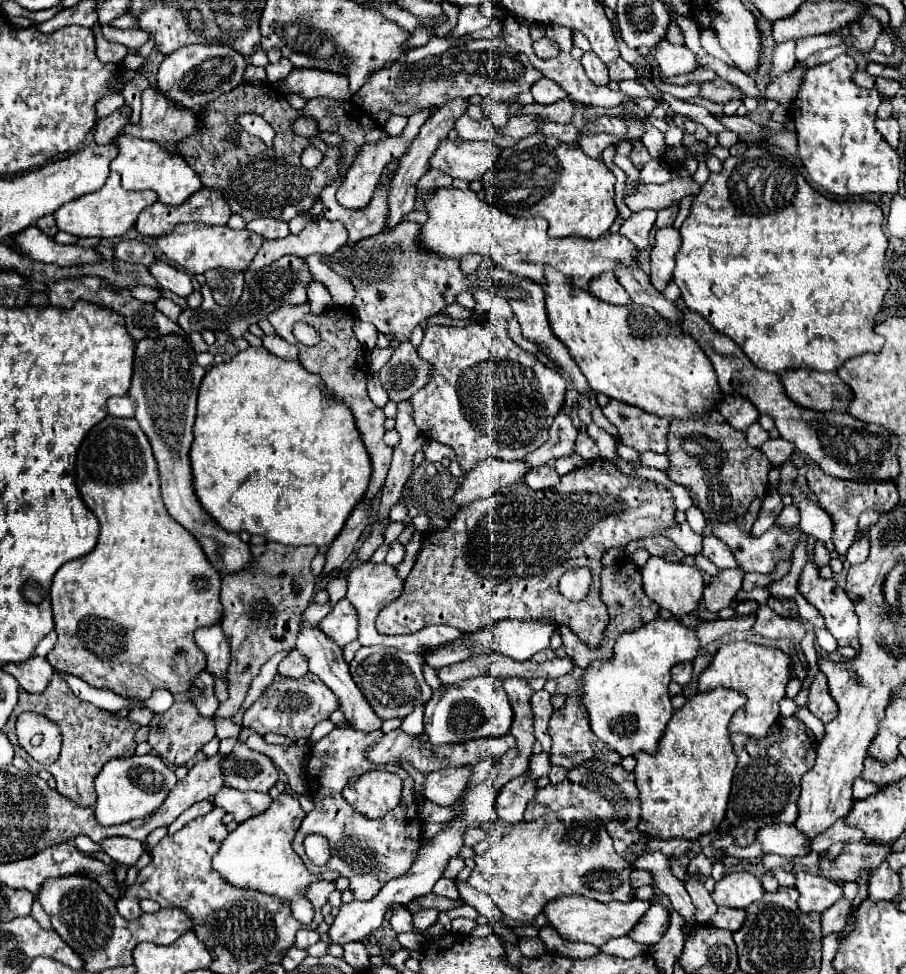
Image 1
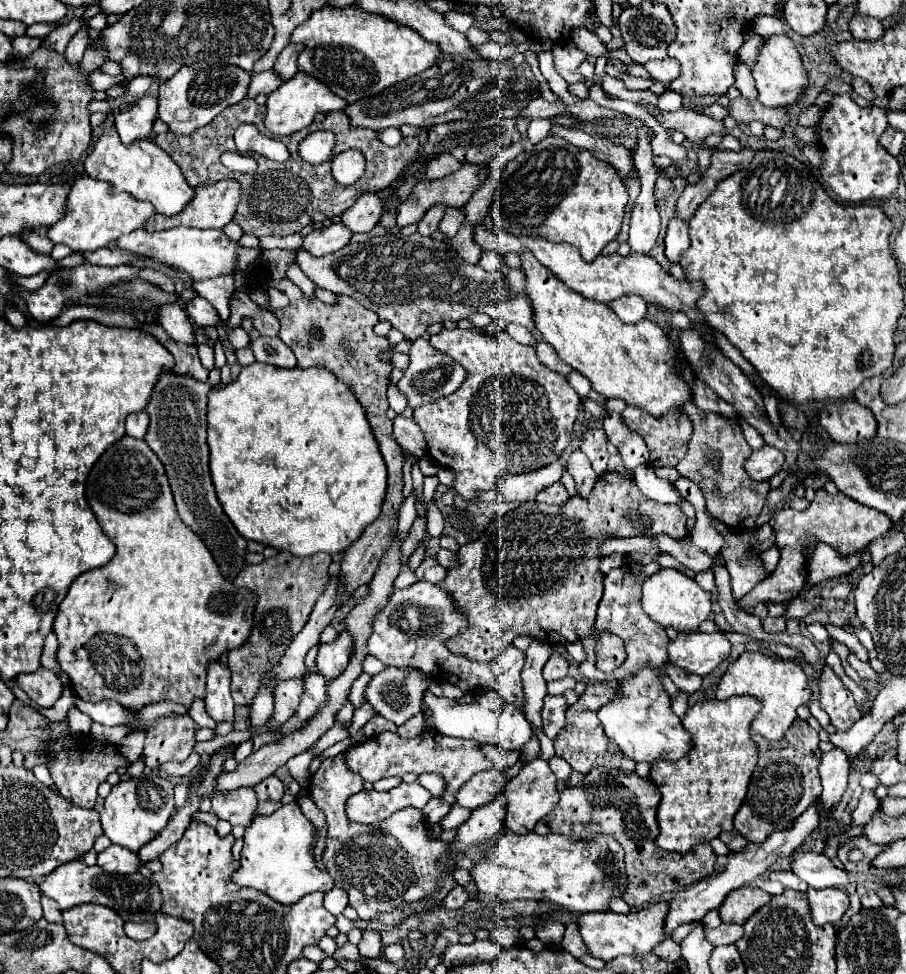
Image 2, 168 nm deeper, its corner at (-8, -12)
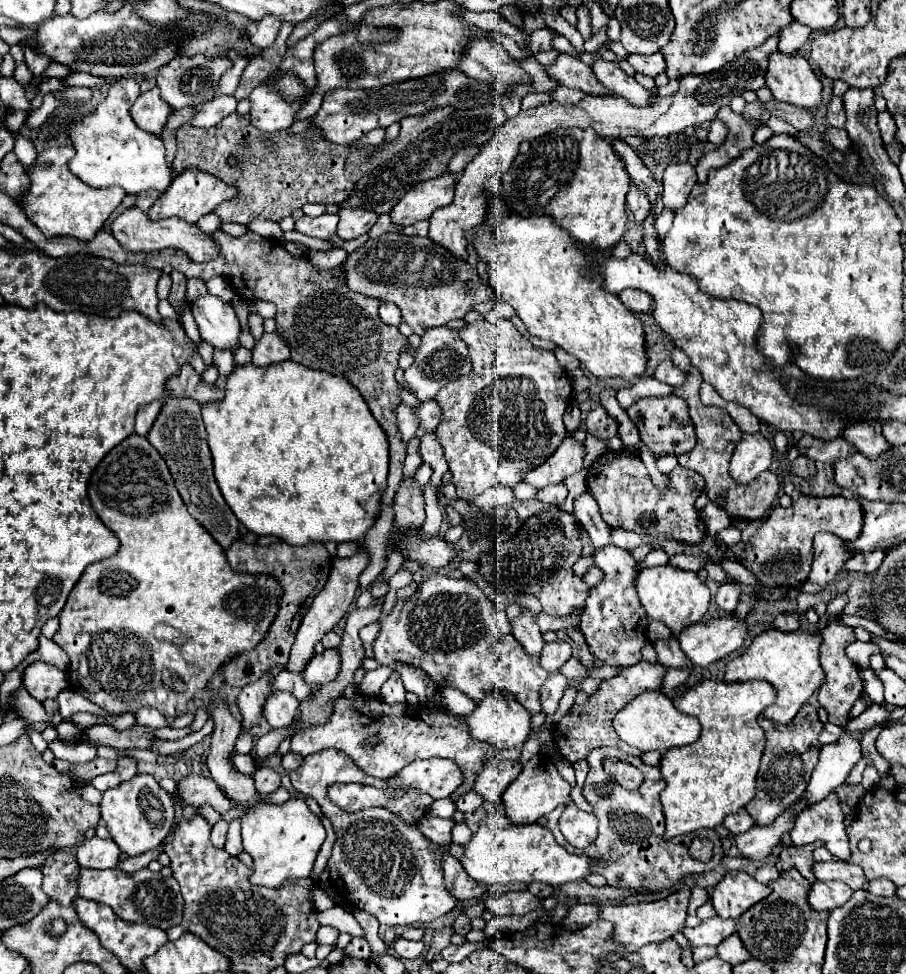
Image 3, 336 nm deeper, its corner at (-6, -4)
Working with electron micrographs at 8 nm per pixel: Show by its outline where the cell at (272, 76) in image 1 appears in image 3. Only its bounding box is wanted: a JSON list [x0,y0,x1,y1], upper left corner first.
[192,96,236,128]

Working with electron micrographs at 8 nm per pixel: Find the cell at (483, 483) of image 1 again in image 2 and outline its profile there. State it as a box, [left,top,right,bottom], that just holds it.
[498,460,566,502]

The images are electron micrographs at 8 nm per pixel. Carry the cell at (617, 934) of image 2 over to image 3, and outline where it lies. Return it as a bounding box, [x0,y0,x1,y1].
[600,888,690,950]

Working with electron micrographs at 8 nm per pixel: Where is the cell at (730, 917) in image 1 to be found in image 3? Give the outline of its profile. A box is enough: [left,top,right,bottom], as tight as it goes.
[682,918,736,948]

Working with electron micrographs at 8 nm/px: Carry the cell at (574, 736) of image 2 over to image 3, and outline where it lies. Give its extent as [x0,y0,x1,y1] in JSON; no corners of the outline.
[554,660,668,762]

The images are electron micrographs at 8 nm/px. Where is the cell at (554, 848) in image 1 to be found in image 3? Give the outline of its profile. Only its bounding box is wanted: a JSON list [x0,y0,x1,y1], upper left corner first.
[460,814,590,886]

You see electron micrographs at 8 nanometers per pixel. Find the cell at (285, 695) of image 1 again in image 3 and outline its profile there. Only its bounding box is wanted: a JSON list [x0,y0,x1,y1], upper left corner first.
[272,670,310,700]

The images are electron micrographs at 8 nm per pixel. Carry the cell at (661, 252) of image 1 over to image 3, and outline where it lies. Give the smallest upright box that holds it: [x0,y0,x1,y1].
[662,162,698,210]

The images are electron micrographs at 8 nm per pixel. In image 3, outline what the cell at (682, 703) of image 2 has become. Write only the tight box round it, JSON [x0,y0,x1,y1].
[662,668,690,694]

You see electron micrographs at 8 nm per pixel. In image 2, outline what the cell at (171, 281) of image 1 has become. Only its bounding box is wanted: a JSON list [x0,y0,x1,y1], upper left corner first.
[188,296,220,326]

